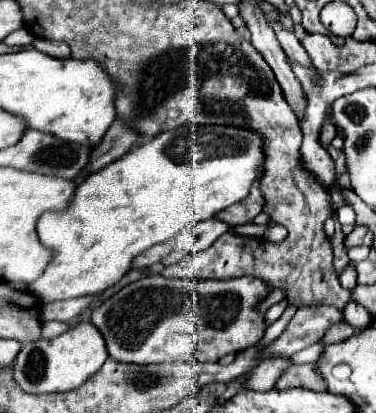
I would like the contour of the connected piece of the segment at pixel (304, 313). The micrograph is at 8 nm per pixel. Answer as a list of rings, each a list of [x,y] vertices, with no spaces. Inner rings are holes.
[[[305,306],[299,308],[297,314],[291,318],[287,330],[261,352],[261,358],[267,356],[293,356],[295,352],[319,342],[323,338],[323,332],[331,328],[331,324],[345,322],[343,310],[331,308],[331,306]]]

